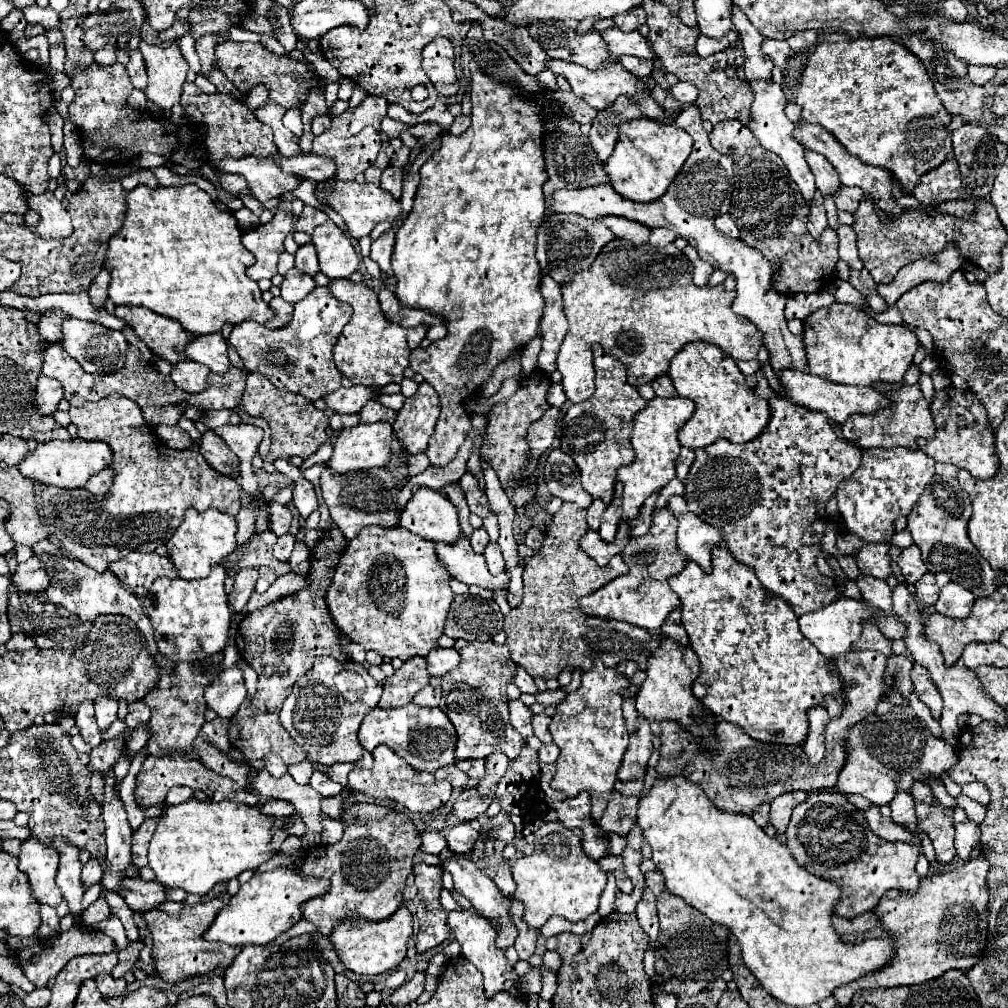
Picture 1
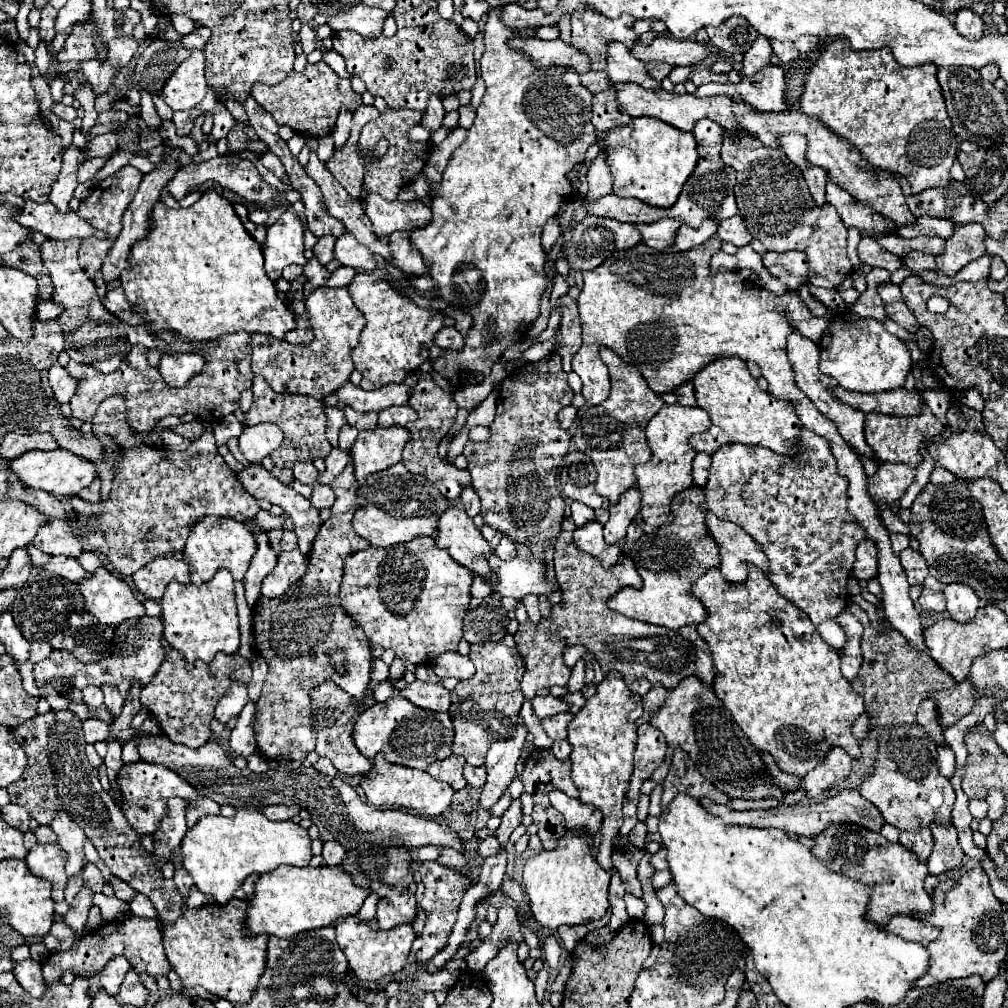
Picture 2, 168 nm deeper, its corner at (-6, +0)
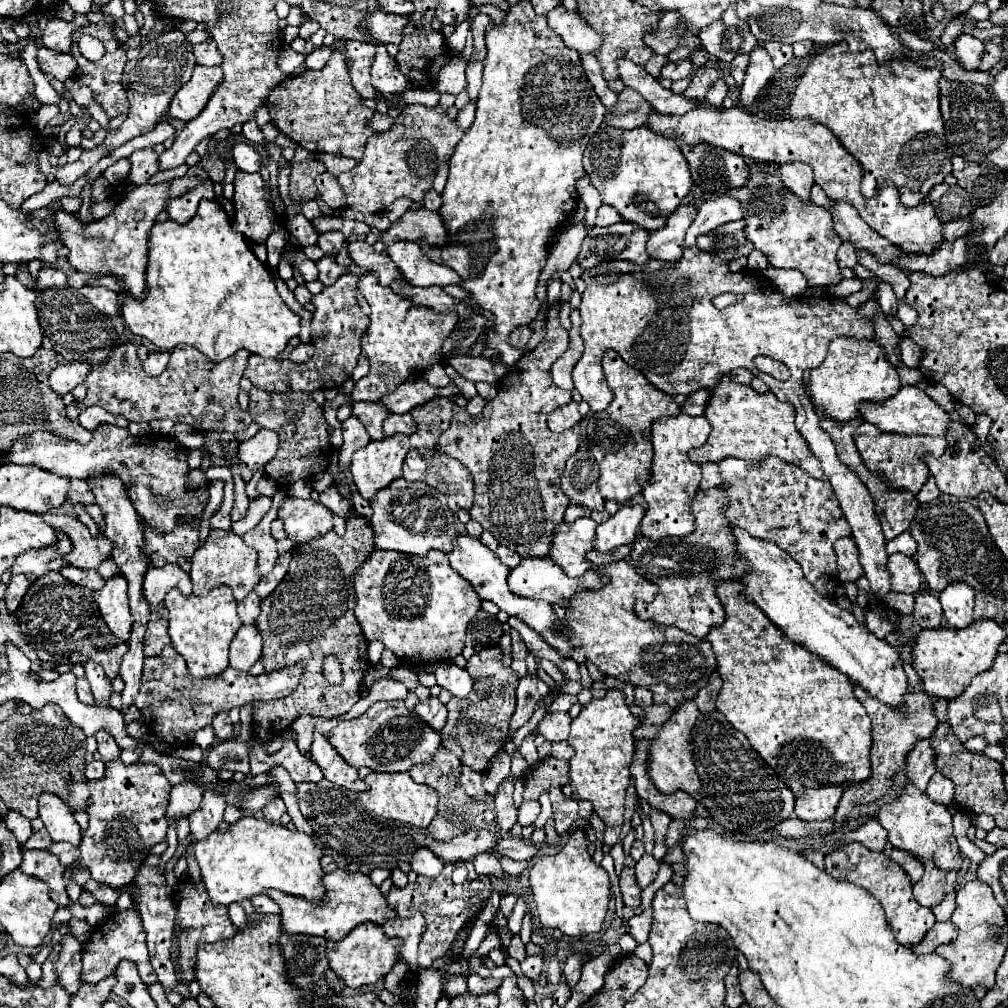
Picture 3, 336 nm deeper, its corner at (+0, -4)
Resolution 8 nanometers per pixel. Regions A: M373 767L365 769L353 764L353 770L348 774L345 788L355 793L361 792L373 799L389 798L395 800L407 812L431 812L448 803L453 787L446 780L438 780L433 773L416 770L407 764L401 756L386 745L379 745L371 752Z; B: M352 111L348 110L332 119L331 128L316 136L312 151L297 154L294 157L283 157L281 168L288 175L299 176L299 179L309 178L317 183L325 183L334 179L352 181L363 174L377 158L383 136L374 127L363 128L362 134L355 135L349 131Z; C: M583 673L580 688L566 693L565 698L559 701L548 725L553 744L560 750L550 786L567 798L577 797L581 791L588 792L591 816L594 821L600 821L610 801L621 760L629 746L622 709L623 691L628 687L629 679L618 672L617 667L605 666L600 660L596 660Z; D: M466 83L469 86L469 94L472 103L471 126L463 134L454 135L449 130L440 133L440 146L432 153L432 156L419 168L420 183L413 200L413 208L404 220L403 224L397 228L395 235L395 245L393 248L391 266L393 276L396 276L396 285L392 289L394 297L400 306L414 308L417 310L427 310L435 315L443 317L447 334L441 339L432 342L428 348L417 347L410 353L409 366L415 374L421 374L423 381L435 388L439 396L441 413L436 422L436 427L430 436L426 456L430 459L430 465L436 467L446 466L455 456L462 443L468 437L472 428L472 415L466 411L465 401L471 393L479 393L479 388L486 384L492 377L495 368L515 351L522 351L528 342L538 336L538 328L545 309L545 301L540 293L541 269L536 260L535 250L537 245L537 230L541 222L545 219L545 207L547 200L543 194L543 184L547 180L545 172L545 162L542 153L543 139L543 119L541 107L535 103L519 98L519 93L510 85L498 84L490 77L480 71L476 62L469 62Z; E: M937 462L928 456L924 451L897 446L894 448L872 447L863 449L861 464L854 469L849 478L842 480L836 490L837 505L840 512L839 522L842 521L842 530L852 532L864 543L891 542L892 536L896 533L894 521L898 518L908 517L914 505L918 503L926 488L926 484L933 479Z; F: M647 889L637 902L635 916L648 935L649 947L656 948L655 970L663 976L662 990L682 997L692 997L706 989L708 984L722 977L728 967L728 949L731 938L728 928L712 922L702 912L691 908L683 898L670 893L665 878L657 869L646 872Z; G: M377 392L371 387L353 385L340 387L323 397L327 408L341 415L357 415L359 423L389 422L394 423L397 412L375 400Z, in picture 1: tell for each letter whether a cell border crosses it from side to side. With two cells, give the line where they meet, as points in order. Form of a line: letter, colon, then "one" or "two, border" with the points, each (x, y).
A: one
B: two, border (311, 152), (325, 155), (334, 162), (335, 178)
C: one
D: one
E: one
F: two, border (647, 889), (654, 895), (658, 918), (658, 934), (654, 944), (655, 947)
G: two, border (374, 399), (370, 399), (357, 415)

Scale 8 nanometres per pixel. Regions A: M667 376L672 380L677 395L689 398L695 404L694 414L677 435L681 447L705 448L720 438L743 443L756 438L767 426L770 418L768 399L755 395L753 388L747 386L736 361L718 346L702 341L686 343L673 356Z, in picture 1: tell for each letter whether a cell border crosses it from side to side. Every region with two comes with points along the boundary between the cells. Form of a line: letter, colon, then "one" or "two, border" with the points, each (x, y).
A: one

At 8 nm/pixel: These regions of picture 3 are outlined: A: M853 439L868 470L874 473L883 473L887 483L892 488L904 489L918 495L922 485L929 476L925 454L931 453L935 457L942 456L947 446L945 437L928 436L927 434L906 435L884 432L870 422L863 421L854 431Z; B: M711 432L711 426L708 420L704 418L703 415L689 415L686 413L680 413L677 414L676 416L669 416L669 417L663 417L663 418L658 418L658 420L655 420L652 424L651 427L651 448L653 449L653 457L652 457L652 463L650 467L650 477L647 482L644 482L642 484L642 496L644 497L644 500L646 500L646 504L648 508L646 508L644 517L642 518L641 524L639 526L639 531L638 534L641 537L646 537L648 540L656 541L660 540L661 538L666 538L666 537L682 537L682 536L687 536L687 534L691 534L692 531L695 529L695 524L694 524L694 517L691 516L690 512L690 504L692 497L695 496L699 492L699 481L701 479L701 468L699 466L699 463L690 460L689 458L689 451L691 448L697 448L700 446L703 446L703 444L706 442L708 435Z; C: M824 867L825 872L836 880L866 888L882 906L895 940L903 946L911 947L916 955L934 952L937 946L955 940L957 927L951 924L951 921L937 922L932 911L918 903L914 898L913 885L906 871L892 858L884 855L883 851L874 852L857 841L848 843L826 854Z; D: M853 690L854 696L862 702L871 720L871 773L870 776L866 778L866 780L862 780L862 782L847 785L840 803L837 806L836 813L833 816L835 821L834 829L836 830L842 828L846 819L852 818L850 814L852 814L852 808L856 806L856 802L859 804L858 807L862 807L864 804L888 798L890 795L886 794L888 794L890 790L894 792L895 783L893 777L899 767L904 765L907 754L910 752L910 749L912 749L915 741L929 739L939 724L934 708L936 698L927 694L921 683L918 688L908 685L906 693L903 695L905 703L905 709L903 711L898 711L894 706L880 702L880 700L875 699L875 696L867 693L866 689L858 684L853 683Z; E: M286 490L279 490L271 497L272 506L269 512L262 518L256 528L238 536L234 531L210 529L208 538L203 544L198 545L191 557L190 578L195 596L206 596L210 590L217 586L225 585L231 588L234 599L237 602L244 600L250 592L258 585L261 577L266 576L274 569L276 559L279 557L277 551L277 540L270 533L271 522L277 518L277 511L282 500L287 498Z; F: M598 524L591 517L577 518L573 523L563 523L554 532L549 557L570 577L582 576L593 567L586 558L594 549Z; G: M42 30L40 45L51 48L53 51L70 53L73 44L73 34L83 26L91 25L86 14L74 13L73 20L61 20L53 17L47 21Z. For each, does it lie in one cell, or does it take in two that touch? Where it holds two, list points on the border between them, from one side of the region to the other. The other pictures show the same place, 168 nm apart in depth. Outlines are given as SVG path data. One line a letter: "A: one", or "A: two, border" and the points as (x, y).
A: one
B: one
C: two, border (936, 921), (920, 940), (910, 946)
D: one
E: two, border (241, 536), (243, 541), (254, 549), (257, 556), (256, 571), (261, 576)
F: one
G: one

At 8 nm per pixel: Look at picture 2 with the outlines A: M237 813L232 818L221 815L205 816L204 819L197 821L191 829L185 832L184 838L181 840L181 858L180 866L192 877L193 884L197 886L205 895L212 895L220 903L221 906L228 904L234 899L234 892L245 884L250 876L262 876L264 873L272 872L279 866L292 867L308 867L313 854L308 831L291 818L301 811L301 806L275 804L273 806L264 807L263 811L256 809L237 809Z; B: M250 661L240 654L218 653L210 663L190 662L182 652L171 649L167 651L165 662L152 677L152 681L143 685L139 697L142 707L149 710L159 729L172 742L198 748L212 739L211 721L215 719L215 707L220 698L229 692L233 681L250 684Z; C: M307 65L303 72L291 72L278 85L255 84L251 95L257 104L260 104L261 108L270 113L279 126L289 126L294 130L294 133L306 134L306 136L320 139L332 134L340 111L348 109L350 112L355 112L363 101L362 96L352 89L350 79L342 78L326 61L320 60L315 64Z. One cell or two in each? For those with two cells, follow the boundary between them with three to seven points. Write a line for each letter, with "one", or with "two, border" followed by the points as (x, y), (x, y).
A: two, border (262, 812), (273, 820), (290, 819)
B: one
C: one

